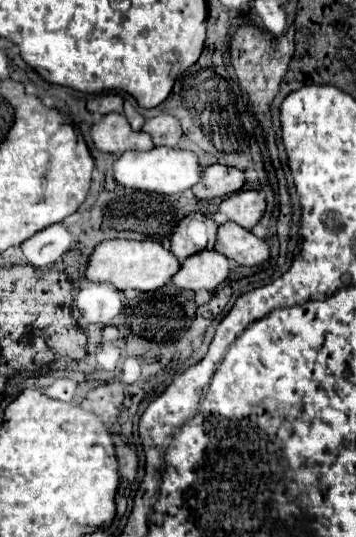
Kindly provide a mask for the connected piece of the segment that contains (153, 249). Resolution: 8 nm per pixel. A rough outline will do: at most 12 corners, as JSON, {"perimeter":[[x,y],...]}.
{"perimeter":[[110,239],[90,255],[86,279],[154,291],[178,259],[154,239]]}

